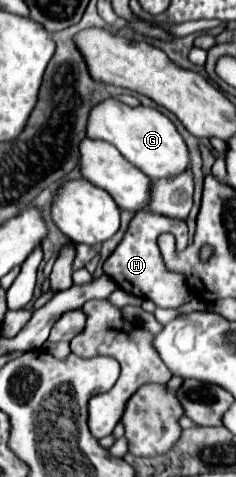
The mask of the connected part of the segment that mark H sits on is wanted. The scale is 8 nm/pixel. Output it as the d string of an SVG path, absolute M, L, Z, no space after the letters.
M148 210L136 212L128 224L128 230L116 250L104 262L104 274L108 274L124 292L134 294L138 298L152 300L158 308L178 308L192 298L192 292L182 274L170 272L164 266L158 248L158 236L170 232L176 238L176 250L184 250L188 246L188 226L184 220L168 218L162 214L152 214Z

